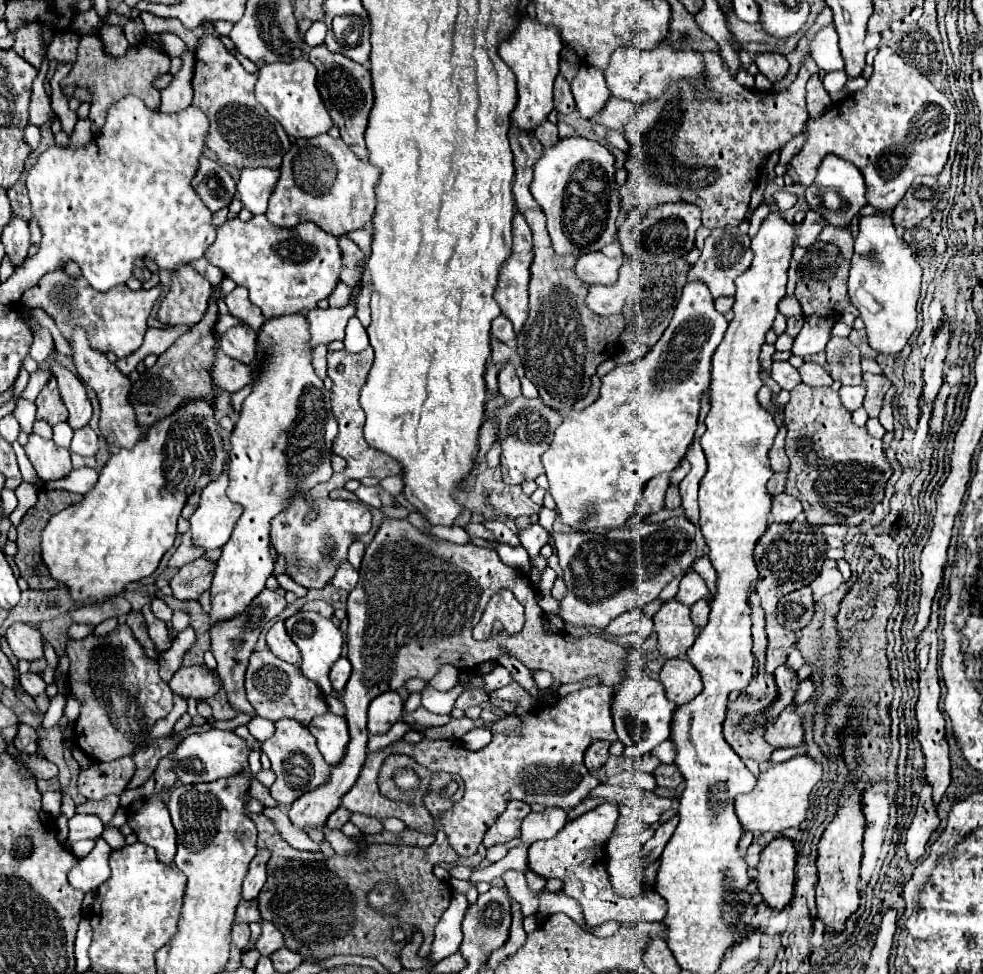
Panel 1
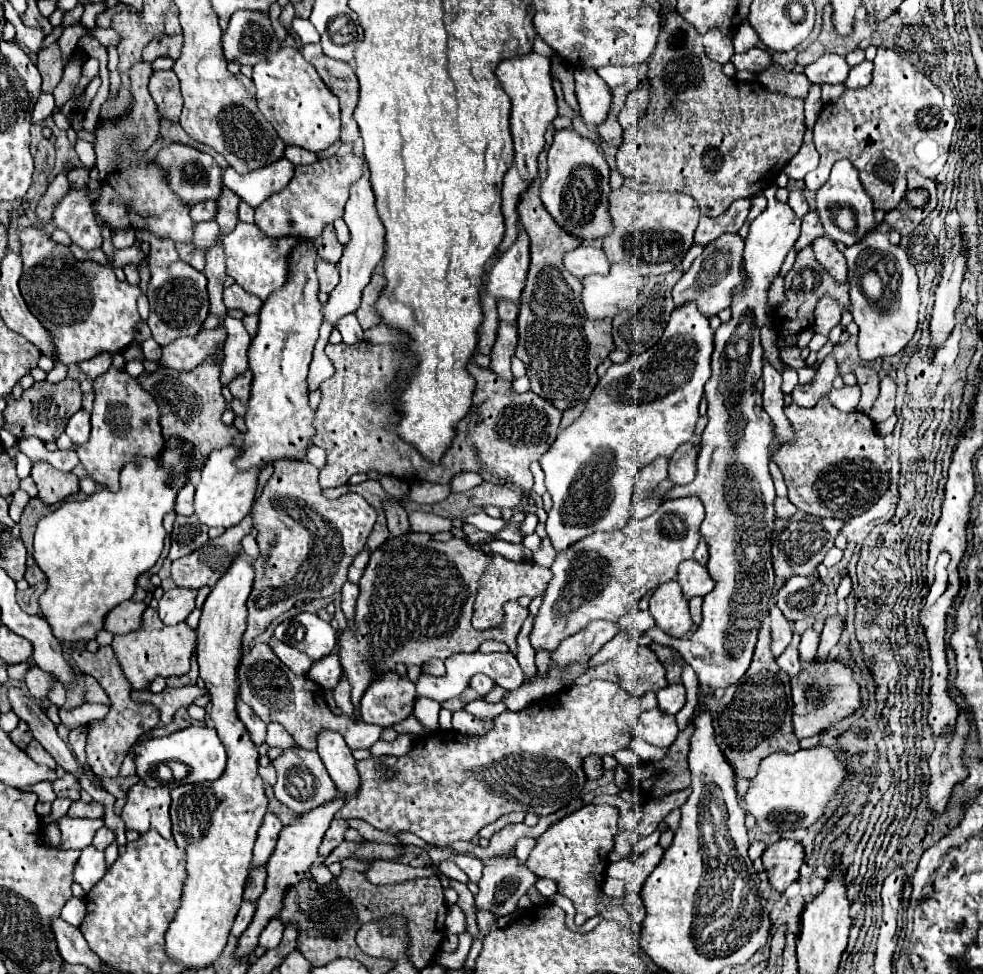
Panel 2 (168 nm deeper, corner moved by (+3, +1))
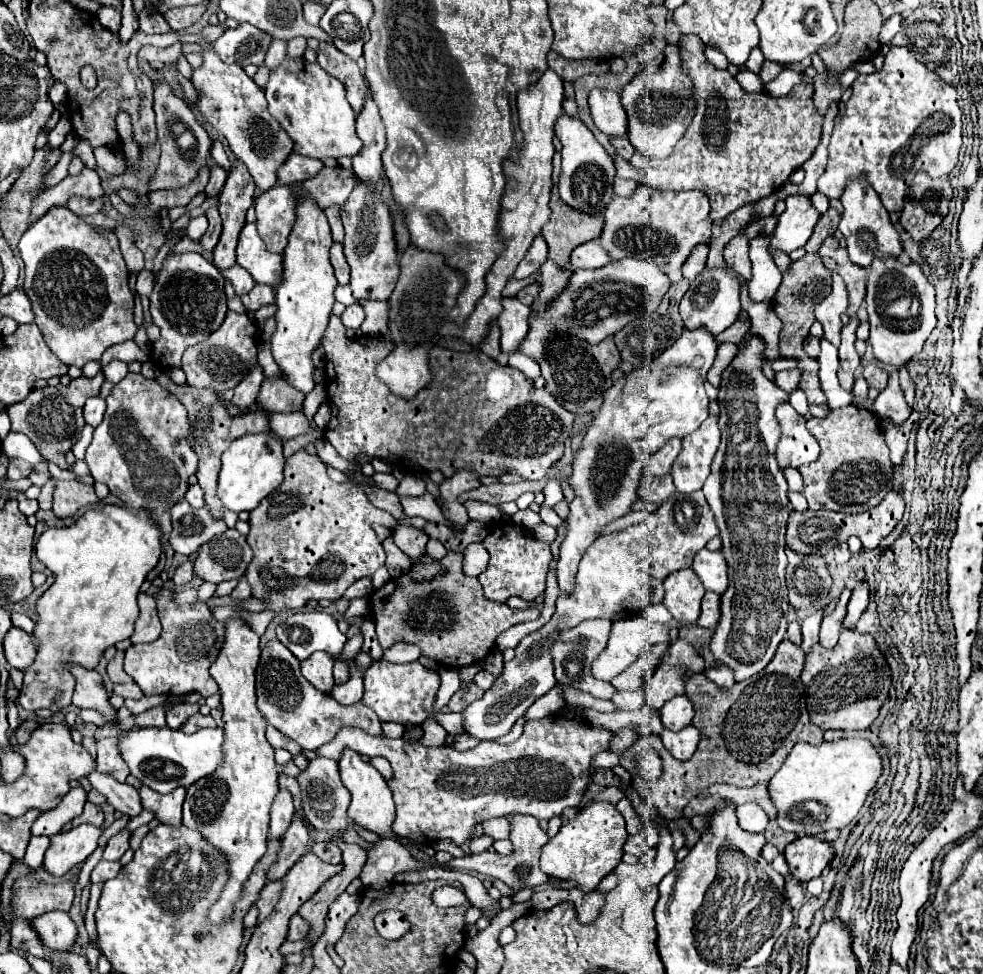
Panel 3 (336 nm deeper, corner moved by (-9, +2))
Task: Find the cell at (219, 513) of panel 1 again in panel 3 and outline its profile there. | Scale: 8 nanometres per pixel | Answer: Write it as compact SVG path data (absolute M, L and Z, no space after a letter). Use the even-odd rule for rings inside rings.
M245 434L223 452L217 498L223 502L225 510L231 510L235 514L251 512L283 482L285 458L281 454L281 448L281 442L269 438L267 434Z

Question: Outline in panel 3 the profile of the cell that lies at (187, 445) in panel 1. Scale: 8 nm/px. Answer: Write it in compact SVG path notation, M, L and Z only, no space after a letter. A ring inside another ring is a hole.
M115 504L91 508L85 514L81 514L71 526L49 528L45 530L45 534L41 534L35 546L35 554L53 572L55 582L37 600L37 626L35 626L37 658L25 670L23 690L19 698L25 710L35 712L39 708L49 708L53 712L61 712L63 708L67 708L71 704L71 696L75 690L75 678L69 674L67 668L69 656L83 656L83 666L95 668L105 648L133 634L133 624L139 616L137 594L147 574L159 562L163 548L161 536L163 534L157 522L151 518L151 514L133 512L125 506L115 506Z

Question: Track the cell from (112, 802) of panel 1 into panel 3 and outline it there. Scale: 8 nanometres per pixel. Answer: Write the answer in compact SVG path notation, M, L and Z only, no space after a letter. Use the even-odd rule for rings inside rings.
M87 802L87 804L85 804L83 814L81 814L81 816L77 816L71 824L73 824L73 826L79 826L79 824L95 824L95 826L101 826L101 824L103 824L103 820L105 820L103 810L101 810L99 806L95 806L95 804Z

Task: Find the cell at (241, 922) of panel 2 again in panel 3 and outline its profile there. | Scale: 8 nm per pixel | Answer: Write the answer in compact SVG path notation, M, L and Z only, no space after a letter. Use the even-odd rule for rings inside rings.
M267 882L259 894L257 900L257 908L259 908L259 922L263 922L275 908L277 900L279 900L279 892L281 892L281 882Z

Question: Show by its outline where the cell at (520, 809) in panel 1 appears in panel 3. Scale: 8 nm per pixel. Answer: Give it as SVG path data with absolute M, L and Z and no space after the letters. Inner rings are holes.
M501 816L501 818L493 818L493 820L487 820L483 824L483 830L487 836L491 836L493 840L501 840L501 838L509 838L509 832L511 832L511 822L509 818Z

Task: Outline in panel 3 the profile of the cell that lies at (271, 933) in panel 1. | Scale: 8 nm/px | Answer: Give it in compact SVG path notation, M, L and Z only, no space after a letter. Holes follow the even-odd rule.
M295 914L295 916L291 918L291 922L289 922L289 934L287 934L287 940L289 940L289 942L303 940L303 938L307 936L307 930L309 930L307 922L305 922L299 914Z

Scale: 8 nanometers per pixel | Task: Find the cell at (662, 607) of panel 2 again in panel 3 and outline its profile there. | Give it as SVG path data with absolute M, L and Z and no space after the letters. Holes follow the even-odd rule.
M691 568L673 572L665 578L663 606L679 624L695 624L701 614L701 598L705 594L703 584Z

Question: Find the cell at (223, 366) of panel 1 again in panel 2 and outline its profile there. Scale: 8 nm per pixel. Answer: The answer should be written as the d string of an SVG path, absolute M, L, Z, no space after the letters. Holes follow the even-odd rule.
M245 371L245 375L239 375L237 379L233 379L233 383L229 383L229 391L235 399L239 399L241 403L247 405L249 397L251 397L251 381L253 381L253 373Z

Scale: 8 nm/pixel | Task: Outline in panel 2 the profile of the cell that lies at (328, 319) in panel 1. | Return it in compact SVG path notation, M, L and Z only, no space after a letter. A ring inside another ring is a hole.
M367 165L363 167L363 175L361 179L357 179L353 183L353 187L349 189L349 201L345 205L345 215L343 215L349 231L351 231L351 241L345 245L343 249L343 257L339 261L339 271L341 271L341 283L329 293L329 301L323 307L323 317L329 319L333 325L337 323L339 317L353 313L359 307L361 301L361 291L363 287L369 283L375 267L379 265L379 261L383 259L383 243L385 243L385 229L383 223L377 219L377 209L375 209L375 197L371 191L371 183L369 183L369 169Z

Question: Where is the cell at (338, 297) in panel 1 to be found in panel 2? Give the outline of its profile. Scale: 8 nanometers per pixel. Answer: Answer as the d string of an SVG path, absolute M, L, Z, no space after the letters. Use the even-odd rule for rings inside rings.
M319 259L317 261L317 277L319 277L321 291L331 293L337 287L337 283L339 283L339 269L337 269L335 263Z

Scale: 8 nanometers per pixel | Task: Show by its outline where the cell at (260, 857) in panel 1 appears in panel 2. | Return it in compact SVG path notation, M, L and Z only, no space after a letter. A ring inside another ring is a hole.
M267 811L265 819L263 819L263 825L259 827L259 833L257 833L257 841L255 841L253 861L251 861L253 867L267 863L269 855L273 853L273 847L277 843L277 837L279 837L281 829L283 829L283 823L279 821L279 817L275 813Z

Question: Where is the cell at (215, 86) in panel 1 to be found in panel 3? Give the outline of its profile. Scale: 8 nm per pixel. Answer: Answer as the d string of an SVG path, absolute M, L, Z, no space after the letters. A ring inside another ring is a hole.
M203 42L201 48L203 64L191 74L191 82L199 92L197 108L203 114L203 118L227 138L231 152L237 156L237 160L241 160L247 166L257 188L269 190L277 182L277 168L293 152L293 140L269 114L263 88L259 88L241 66L221 62L221 58L217 58L213 50L213 42Z

